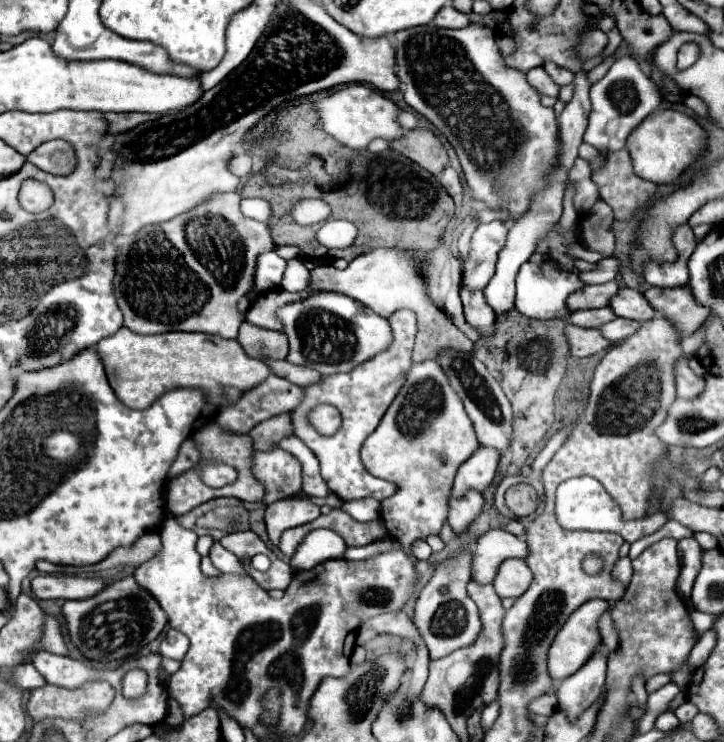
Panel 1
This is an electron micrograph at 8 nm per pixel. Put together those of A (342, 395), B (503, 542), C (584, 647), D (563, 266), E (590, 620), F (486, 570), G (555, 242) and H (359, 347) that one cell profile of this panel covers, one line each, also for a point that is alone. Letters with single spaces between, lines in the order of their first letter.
A
B F
C E
D G
H

